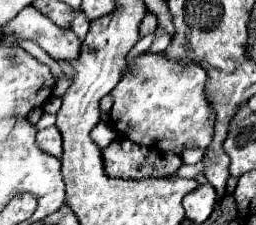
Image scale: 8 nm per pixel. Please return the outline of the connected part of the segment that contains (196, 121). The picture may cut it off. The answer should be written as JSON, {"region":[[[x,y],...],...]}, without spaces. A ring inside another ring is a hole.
{"region":[[[161,53],[139,55],[111,91],[111,123],[133,143],[181,155],[187,147],[207,149],[213,133],[213,109],[205,99],[205,71],[169,61]]]}

